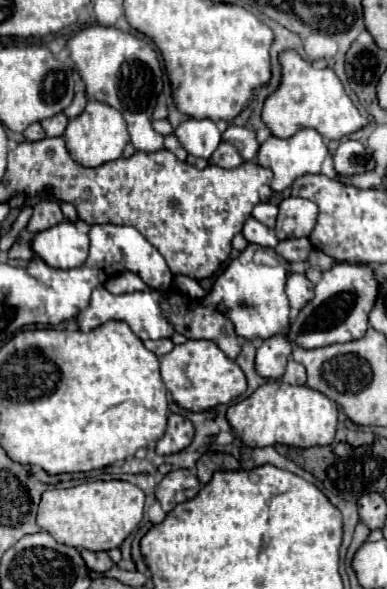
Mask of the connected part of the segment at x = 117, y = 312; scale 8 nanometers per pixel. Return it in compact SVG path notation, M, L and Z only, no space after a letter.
M96 287L90 295L90 303L86 309L82 309L76 317L80 331L92 331L94 327L110 321L110 319L118 319L130 325L130 329L142 339L162 339L162 337L172 337L174 327L160 315L160 299L164 295L160 291L136 291L136 293L122 293L122 295L112 295L108 289L104 287Z

